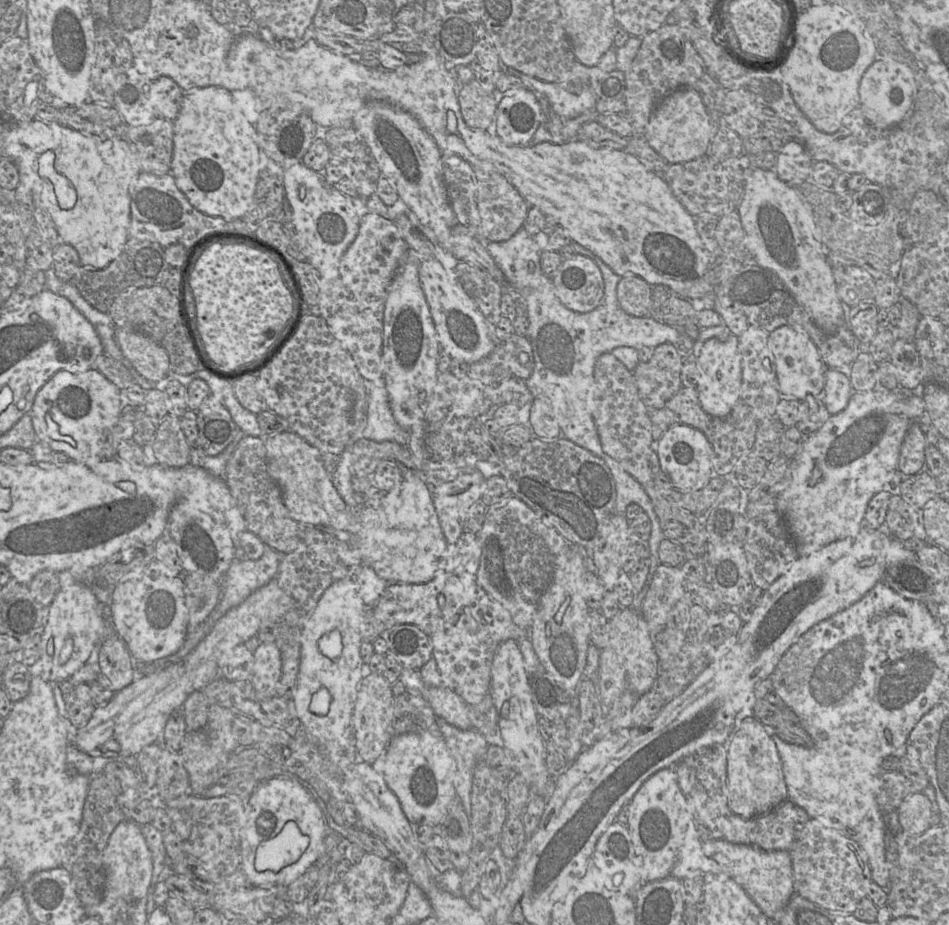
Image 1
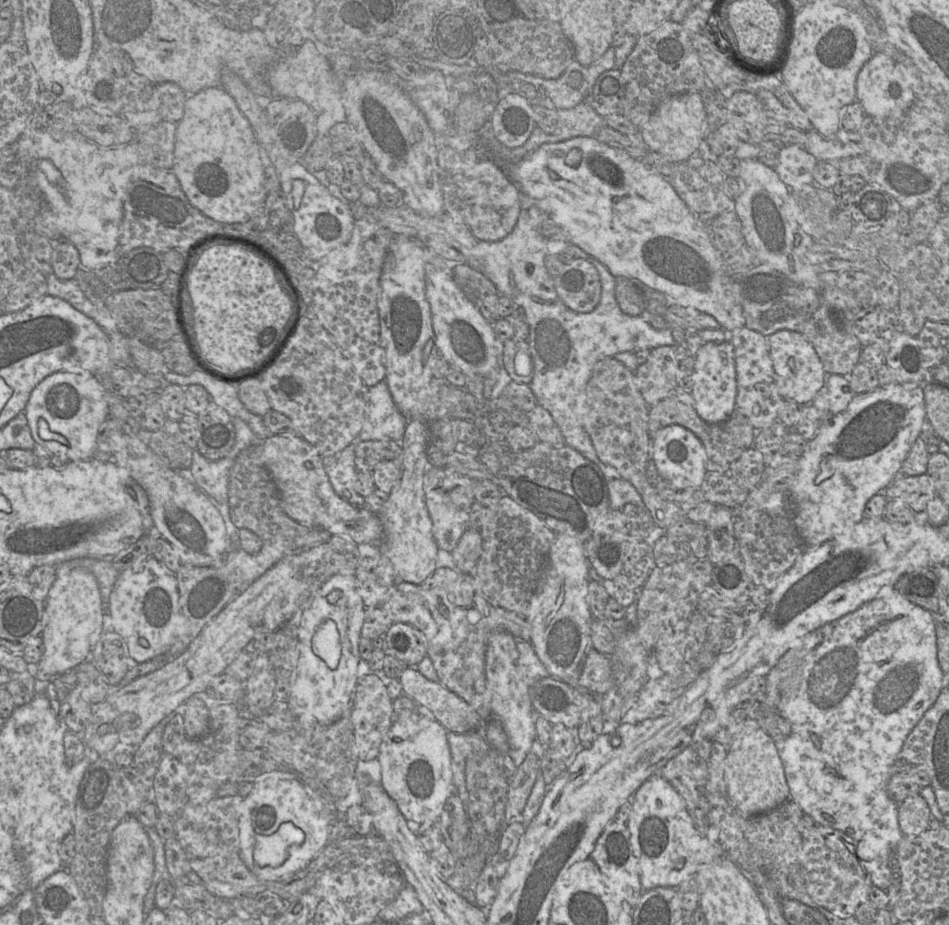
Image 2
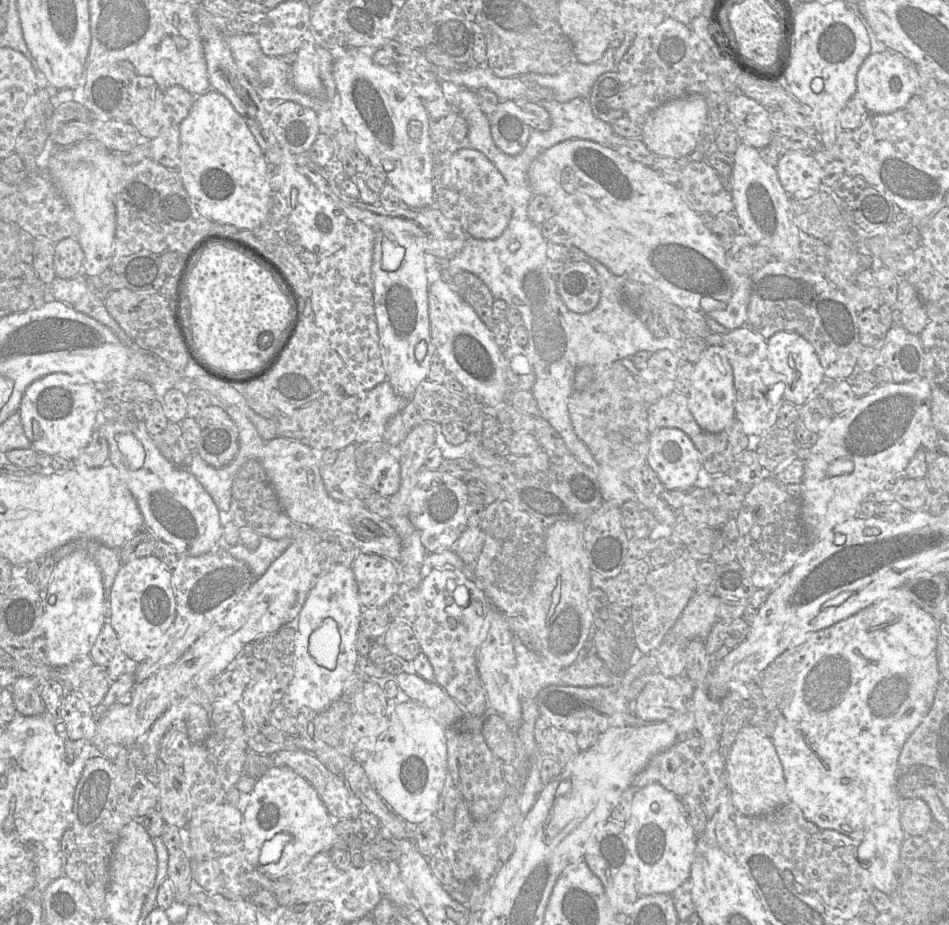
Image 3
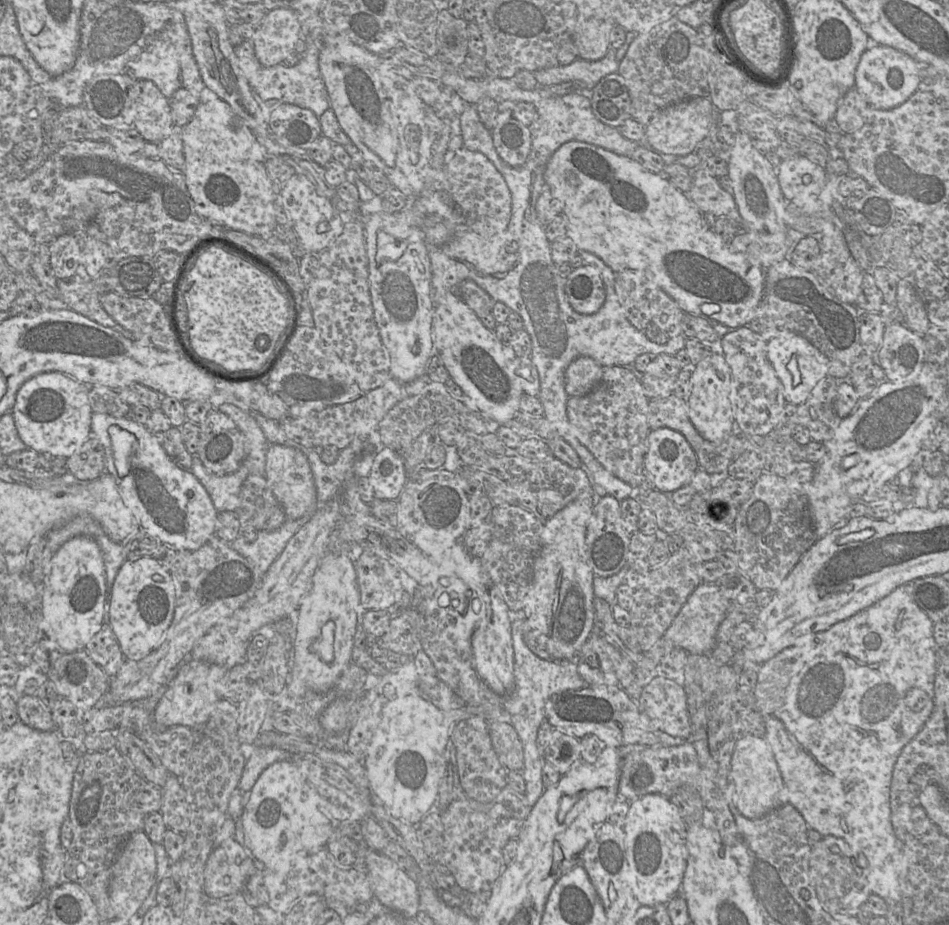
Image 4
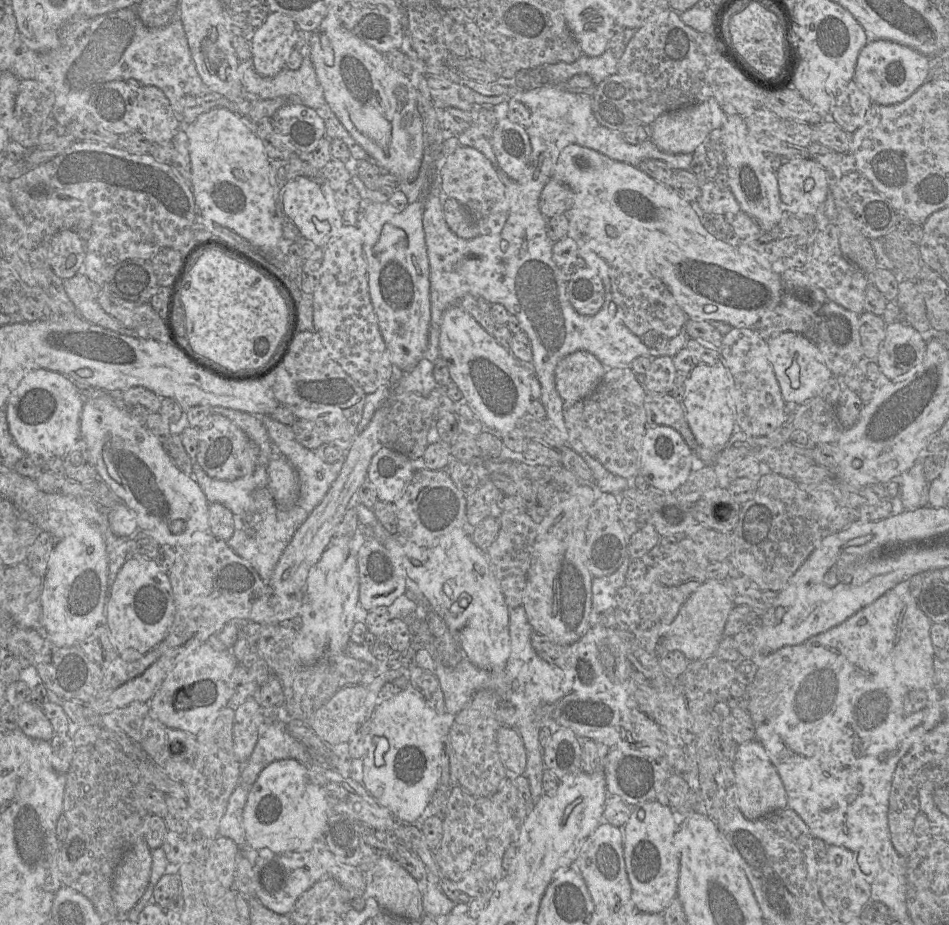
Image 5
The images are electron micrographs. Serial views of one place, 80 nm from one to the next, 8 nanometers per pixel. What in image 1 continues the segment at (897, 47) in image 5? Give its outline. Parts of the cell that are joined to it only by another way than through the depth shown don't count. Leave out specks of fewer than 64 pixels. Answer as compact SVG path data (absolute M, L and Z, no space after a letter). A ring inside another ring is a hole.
M877 57L860 80L859 107L868 123L877 128L889 128L909 116L916 95L917 81L907 65L890 58Z

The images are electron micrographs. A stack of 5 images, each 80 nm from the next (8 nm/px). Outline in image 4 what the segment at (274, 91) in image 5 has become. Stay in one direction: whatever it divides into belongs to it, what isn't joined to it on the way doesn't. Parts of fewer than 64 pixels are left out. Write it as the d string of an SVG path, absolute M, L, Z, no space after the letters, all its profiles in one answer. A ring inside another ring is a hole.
M310 35L305 38L305 50L299 62L294 66L281 63L264 67L255 56L251 40L243 40L240 45L234 47L234 52L241 72L260 101L276 99L283 103L297 105L310 109L319 118L330 108L328 94L318 65L320 49Z

